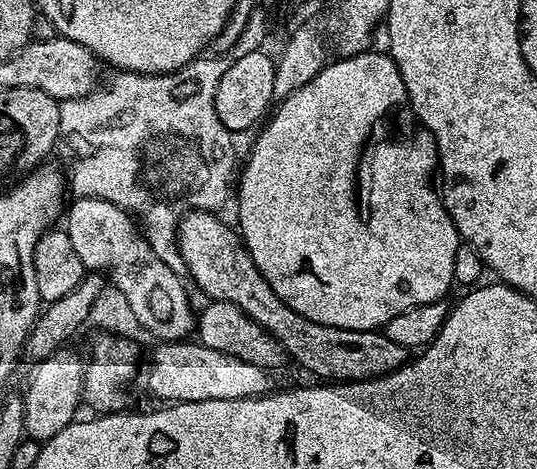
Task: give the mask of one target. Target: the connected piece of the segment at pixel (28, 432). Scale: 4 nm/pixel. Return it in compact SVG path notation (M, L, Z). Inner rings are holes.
M61 349L50 357L39 360L28 379L28 388L22 391L24 401L24 434L27 438L46 441L77 418L76 410L82 407L85 360L76 351Z

